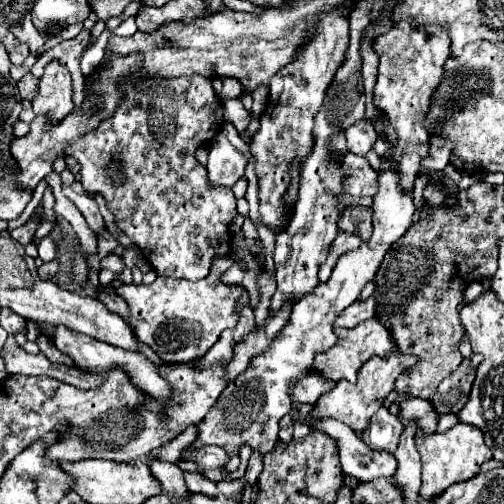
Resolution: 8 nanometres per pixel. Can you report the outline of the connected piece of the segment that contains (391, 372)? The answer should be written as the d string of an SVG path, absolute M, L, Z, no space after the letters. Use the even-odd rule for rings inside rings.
M390 352L386 356L372 356L368 362L362 364L362 370L358 372L358 380L356 384L350 382L338 382L330 392L324 392L312 414L308 414L308 418L312 420L320 420L320 418L334 418L340 420L344 424L348 424L352 430L356 430L358 434L362 434L370 422L370 418L378 412L378 408L384 404L386 396L394 390L394 382L400 374L404 374L408 368L412 368L416 364L416 358L412 356L404 356L398 352Z

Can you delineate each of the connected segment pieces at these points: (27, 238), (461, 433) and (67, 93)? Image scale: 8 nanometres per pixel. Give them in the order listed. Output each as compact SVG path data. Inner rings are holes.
M36 212L36 220L32 220L32 222L24 224L24 226L20 226L20 228L12 230L10 234L12 234L12 238L14 238L16 242L20 242L22 246L28 246L30 242L34 242L34 232L36 232L38 224L40 224L40 214Z
M458 422L450 430L442 434L422 434L416 432L416 448L420 452L420 462L422 462L422 486L420 486L420 496L424 500L432 498L432 494L440 494L440 490L446 490L452 486L452 482L462 482L468 478L474 478L480 472L482 462L492 458L490 448L484 444L484 436L480 430L474 426Z
M58 60L46 64L44 76L40 78L40 92L32 100L32 108L36 116L46 116L46 130L60 124L72 110L72 78Z

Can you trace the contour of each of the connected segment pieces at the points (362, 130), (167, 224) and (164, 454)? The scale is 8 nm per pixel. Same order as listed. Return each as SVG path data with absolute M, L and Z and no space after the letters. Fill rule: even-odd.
M370 122L352 124L344 134L348 140L348 150L358 154L358 156L364 156L368 150L372 150L372 144L378 138L378 134Z
M136 76L122 86L124 100L116 112L104 118L88 134L68 142L64 156L74 156L80 162L84 190L102 194L108 210L114 214L116 226L142 250L158 276L202 280L210 274L216 256L230 254L230 220L236 216L236 198L232 190L208 190L206 168L198 164L194 152L204 144L204 136L216 136L224 118L222 100L216 96L210 78L146 78ZM110 162L116 162L122 172L122 182L114 184L108 174Z
M190 426L184 434L176 436L172 442L160 446L160 448L154 450L148 458L152 458L152 460L158 458L158 460L162 460L162 462L178 462L178 460L180 460L180 452L182 452L182 448L188 446L192 438L196 438L196 426Z

